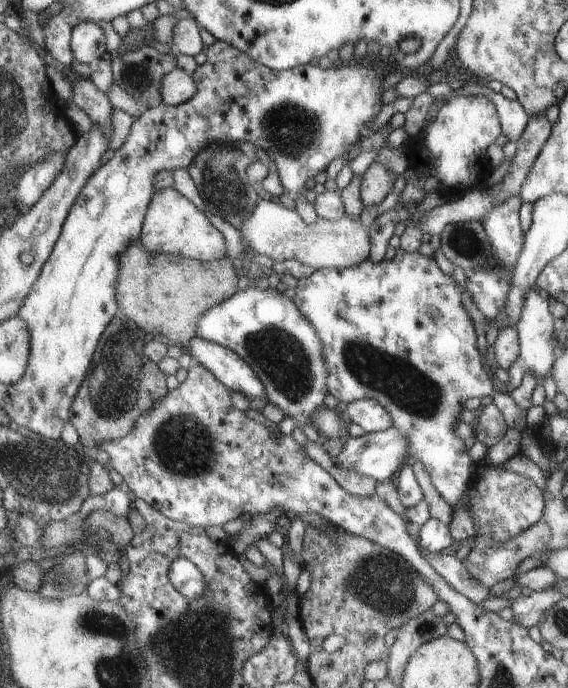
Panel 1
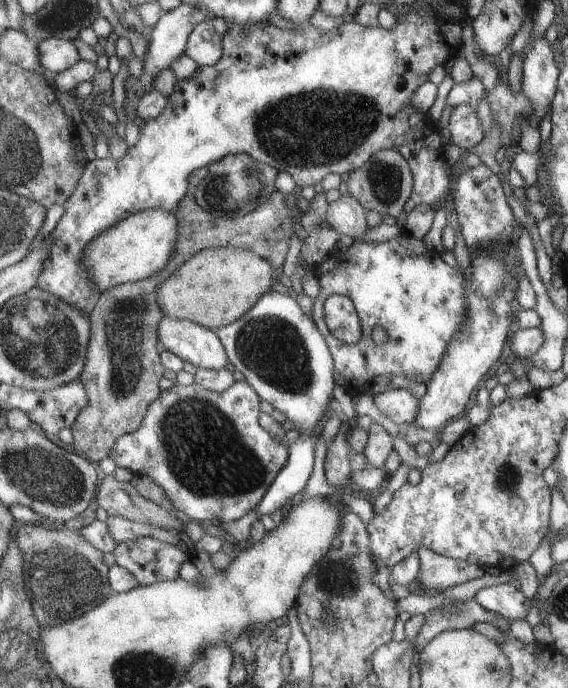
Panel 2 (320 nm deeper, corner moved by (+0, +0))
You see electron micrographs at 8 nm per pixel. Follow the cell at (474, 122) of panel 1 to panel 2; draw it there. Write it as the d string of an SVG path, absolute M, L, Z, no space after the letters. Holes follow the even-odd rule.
M455 106L449 114L448 122L449 141L463 152L468 152L483 136L481 124L477 120L477 111L473 106Z

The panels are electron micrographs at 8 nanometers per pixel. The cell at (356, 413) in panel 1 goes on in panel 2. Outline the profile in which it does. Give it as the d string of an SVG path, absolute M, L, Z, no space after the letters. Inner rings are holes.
M405 388L385 390L373 396L372 400L375 408L398 426L411 422L417 414L417 406L420 405L420 399Z

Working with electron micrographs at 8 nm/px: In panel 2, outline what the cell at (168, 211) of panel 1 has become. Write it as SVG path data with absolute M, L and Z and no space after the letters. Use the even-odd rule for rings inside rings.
M155 208L131 214L127 220L117 222L117 226L99 234L85 252L85 268L93 276L92 282L99 290L109 290L127 282L139 282L153 277L153 274L167 268L167 262L177 250L177 240L181 234L181 224L175 210Z

